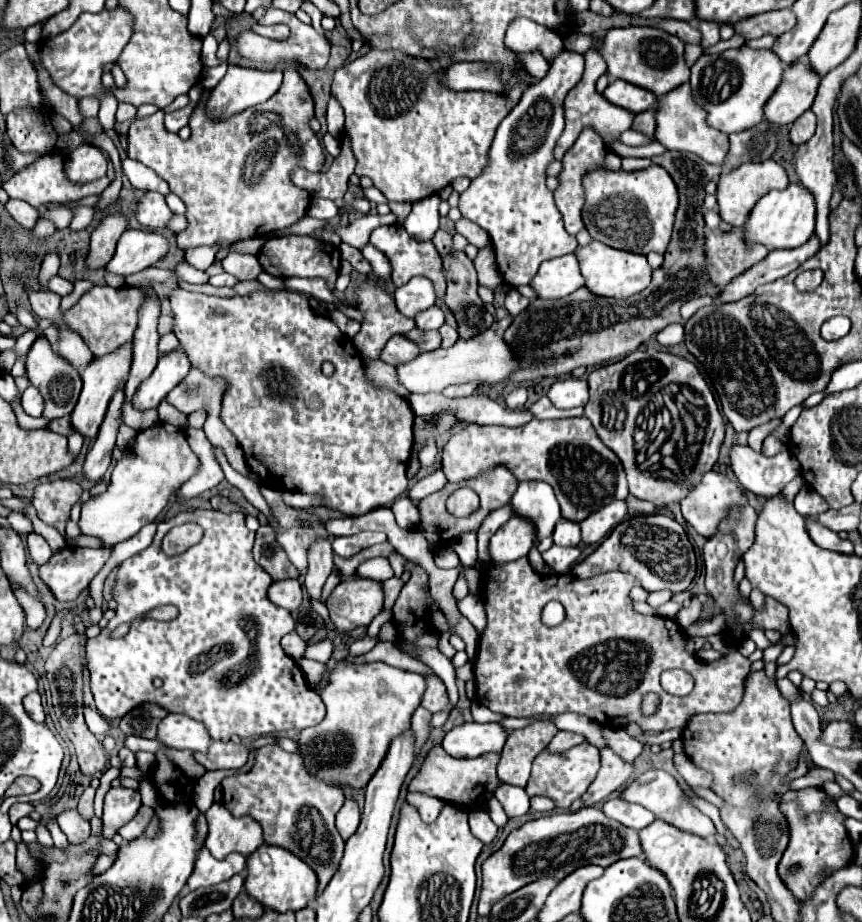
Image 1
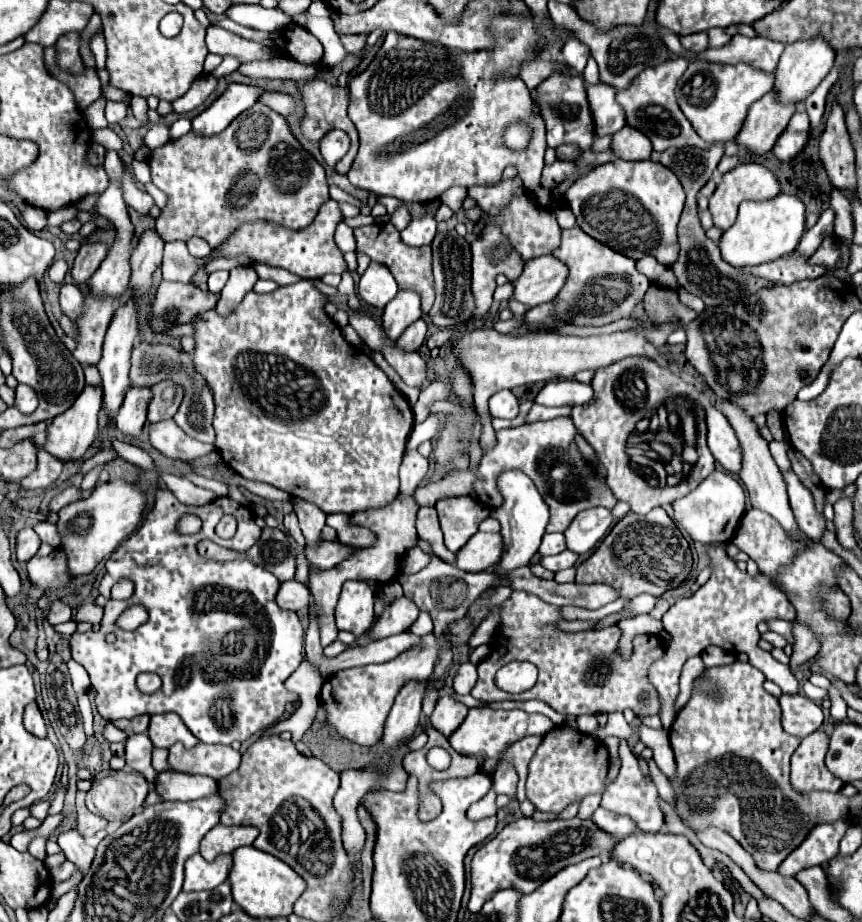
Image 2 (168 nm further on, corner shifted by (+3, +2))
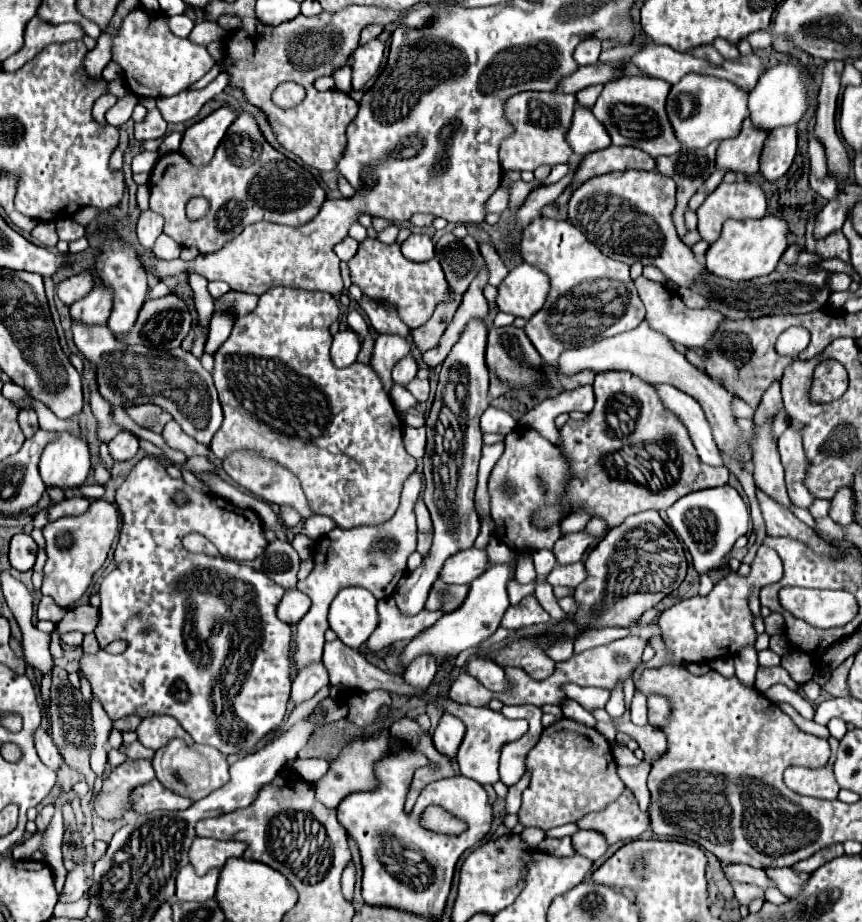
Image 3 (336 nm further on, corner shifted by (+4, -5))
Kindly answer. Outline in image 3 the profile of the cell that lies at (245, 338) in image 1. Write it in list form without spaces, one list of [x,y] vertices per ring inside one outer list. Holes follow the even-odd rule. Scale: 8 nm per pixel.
[[[271,288],[259,296],[257,308],[233,324],[231,336],[225,340],[225,344],[213,356],[215,358],[213,380],[215,380],[215,388],[219,392],[225,420],[211,440],[211,452],[219,460],[223,460],[229,452],[245,448],[245,450],[255,450],[255,452],[259,452],[271,460],[277,460],[281,466],[289,468],[301,480],[307,502],[311,504],[311,512],[329,516],[339,528],[353,528],[353,526],[363,526],[363,524],[381,524],[395,514],[395,510],[399,506],[399,494],[401,494],[403,482],[407,480],[407,476],[411,472],[415,472],[417,464],[415,464],[415,458],[403,446],[403,420],[395,414],[391,398],[385,394],[381,380],[373,372],[373,368],[367,364],[355,362],[355,364],[343,368],[343,376],[337,376],[337,368],[333,366],[333,362],[329,358],[329,348],[331,348],[331,340],[333,340],[329,328],[337,318],[339,318],[339,306],[337,306],[335,298],[327,292],[309,292],[309,290],[295,290],[295,288]]]

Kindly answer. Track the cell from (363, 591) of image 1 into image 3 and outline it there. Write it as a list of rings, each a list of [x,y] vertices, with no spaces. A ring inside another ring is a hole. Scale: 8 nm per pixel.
[[[343,588],[331,602],[329,626],[349,648],[361,648],[377,624],[377,600],[369,590]]]

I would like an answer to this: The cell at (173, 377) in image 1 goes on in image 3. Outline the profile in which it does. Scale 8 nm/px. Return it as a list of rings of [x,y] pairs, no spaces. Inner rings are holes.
[[[121,432],[107,446],[109,446],[109,454],[115,462],[125,462],[125,460],[131,460],[137,454],[139,440],[131,432]]]

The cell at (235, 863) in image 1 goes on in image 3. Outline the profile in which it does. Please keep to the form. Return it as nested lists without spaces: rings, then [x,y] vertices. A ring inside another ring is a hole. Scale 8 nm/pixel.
[[[185,866],[177,874],[177,892],[175,898],[179,902],[205,902],[215,896],[219,878],[219,868],[211,868],[205,876],[197,876],[193,866]]]

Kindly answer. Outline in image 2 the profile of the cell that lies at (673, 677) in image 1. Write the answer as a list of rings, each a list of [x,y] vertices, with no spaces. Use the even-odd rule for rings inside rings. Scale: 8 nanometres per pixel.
[[[724,543],[708,547],[708,557],[712,567],[710,579],[692,597],[676,601],[662,617],[664,629],[668,631],[672,641],[666,643],[666,655],[650,667],[650,681],[662,699],[660,719],[664,729],[670,729],[676,717],[674,699],[678,697],[678,679],[686,659],[690,659],[692,655],[700,655],[708,645],[722,647],[730,653],[734,651],[746,653],[750,663],[756,669],[760,669],[766,675],[766,679],[774,681],[782,689],[782,693],[798,693],[798,681],[790,673],[790,667],[778,663],[768,651],[762,651],[758,647],[760,621],[772,621],[772,619],[792,621],[796,613],[790,601],[786,599],[786,595],[780,589],[776,589],[764,574],[759,572],[754,577],[748,577],[746,573],[742,573],[736,567],[736,562],[727,555],[727,545],[728,543]]]

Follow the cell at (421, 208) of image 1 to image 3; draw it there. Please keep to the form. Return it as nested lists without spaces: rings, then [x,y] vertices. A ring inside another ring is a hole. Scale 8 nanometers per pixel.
[[[411,234],[403,246],[401,246],[401,252],[407,260],[411,262],[427,262],[433,258],[433,242],[427,234]]]

